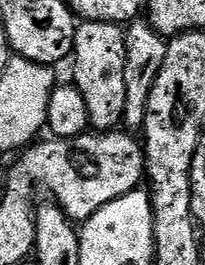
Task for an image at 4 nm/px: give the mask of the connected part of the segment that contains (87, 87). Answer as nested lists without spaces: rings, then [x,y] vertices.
[[[81,21],[76,28],[70,67],[76,90],[86,100],[88,124],[96,132],[112,132],[123,123],[126,112],[126,44],[123,25],[115,22]]]

